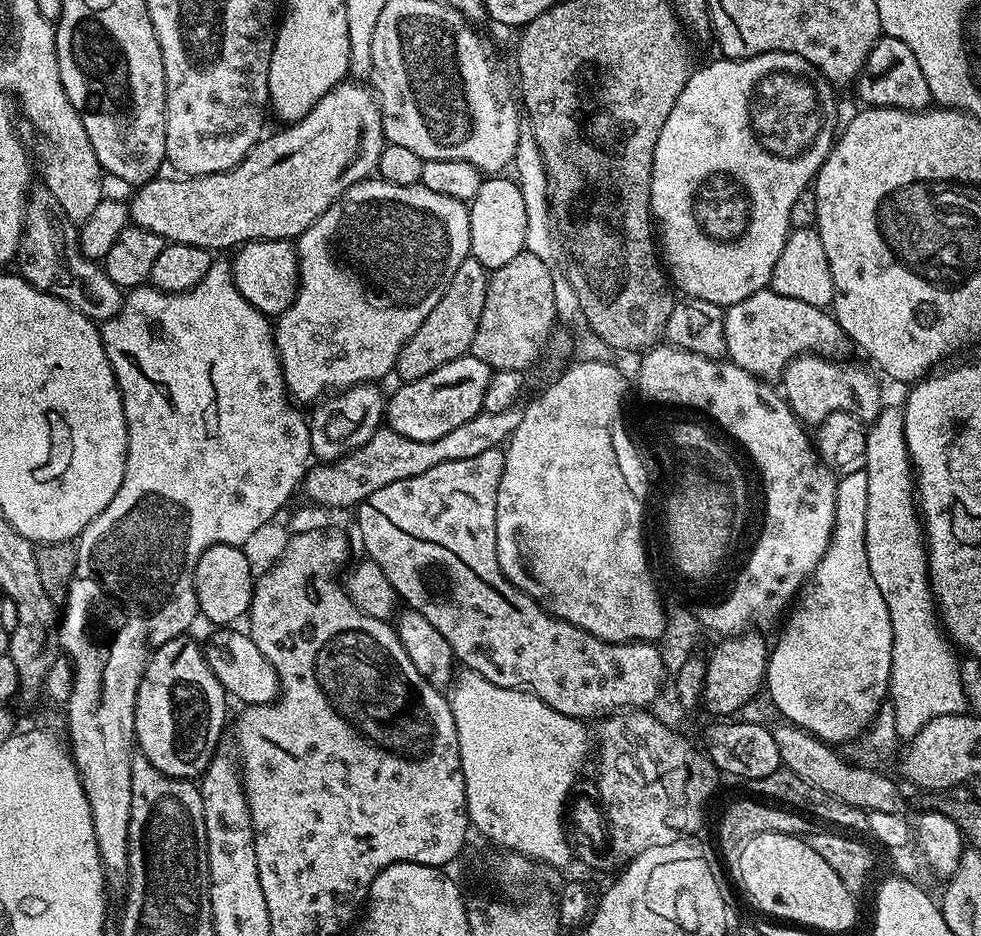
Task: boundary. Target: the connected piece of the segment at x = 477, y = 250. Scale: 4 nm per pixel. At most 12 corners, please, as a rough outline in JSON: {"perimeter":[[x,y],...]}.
{"perimeter":[[481,179],[470,202],[470,255],[489,270],[525,251],[515,179]]}

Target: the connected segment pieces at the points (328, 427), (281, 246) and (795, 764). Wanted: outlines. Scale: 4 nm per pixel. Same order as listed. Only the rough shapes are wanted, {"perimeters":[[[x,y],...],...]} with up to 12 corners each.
{"perimeters":[[[370,383],[311,409],[312,456],[331,462],[370,442],[386,396]],[[251,240],[231,257],[238,294],[279,318],[300,286],[289,240]],[[787,722],[771,725],[781,765],[855,808],[900,812],[880,770]]]}

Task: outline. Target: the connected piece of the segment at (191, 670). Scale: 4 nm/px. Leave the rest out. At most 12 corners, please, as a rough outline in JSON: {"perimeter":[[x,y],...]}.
{"perimeter":[[175,636],[138,686],[139,755],[196,778],[230,700],[204,648]]}

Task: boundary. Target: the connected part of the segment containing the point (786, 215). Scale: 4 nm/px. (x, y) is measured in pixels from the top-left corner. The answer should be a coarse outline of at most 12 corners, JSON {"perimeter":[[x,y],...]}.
{"perimeter":[[793,52],[689,75],[654,146],[671,283],[771,285],[832,149]]}

